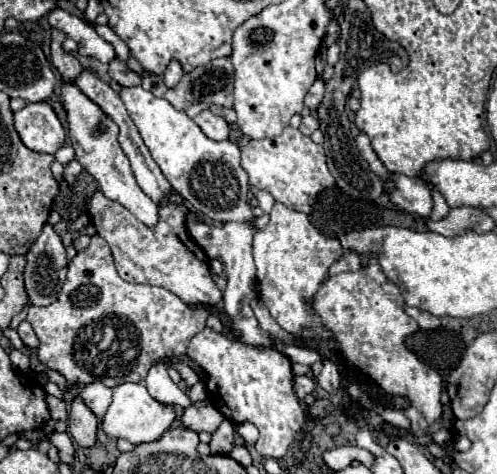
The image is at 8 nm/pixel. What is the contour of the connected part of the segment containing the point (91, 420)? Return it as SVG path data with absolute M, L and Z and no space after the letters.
M73 398L71 410L69 410L69 434L79 446L93 446L95 444L95 432L97 432L97 416L85 406L81 398Z

